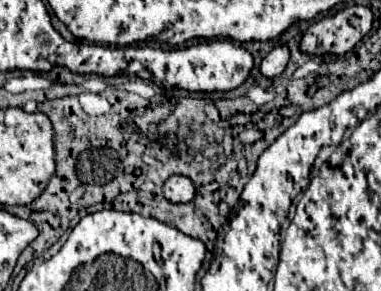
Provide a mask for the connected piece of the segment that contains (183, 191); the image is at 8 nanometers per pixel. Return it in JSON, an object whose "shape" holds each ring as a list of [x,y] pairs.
{"shape":[[[171,175],[163,183],[163,195],[171,203],[189,203],[195,197],[193,181],[183,175]]]}

